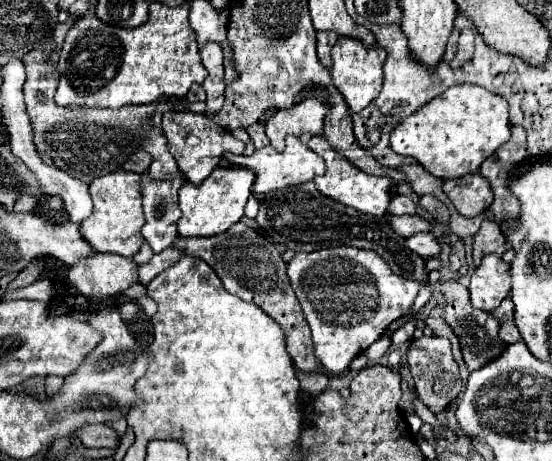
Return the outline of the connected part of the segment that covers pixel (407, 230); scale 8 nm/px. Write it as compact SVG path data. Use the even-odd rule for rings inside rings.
M390 215L388 217L388 223L392 225L394 231L398 231L402 237L412 237L414 233L420 233L420 231L432 231L432 223L422 219L420 215L406 215L406 217L396 217L396 215Z

